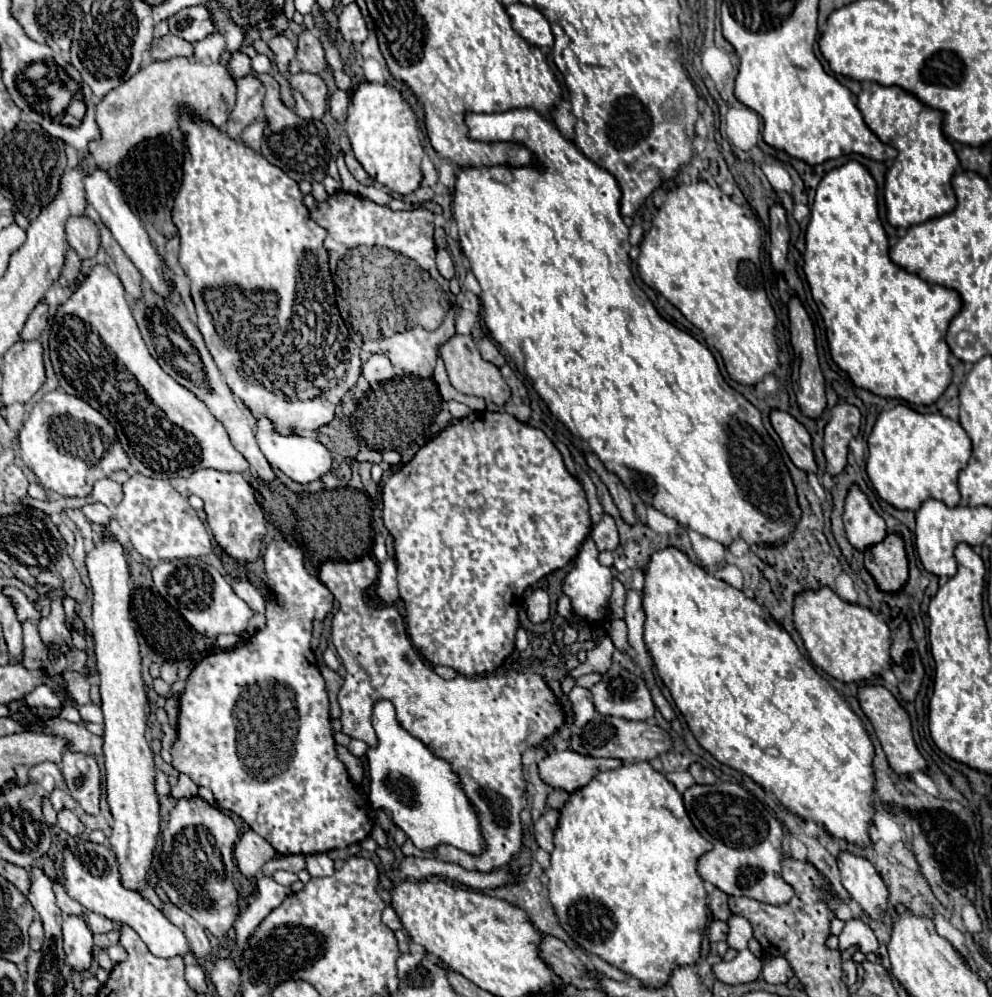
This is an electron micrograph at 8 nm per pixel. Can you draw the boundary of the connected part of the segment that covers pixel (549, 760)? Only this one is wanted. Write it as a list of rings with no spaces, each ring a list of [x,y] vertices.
[[[552,751],[538,763],[538,775],[546,785],[572,793],[588,785],[596,773],[616,769],[618,765],[620,761],[616,759],[594,759],[574,751]]]

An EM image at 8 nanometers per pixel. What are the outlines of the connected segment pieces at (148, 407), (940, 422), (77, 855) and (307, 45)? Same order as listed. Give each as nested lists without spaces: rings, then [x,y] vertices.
[[[92,265],[86,277],[76,287],[76,291],[70,295],[70,299],[58,307],[50,329],[48,349],[60,387],[66,393],[72,393],[88,401],[88,405],[92,405],[114,425],[118,441],[120,445],[124,445],[124,451],[128,453],[128,459],[138,473],[156,479],[174,479],[190,477],[194,471],[204,467],[240,473],[248,469],[246,459],[232,447],[222,423],[210,415],[206,405],[200,399],[196,399],[196,395],[178,385],[152,359],[130,313],[126,291],[120,285],[116,273],[108,265]]]
[[[896,405],[888,411],[882,411],[876,419],[876,425],[868,437],[868,459],[866,459],[866,473],[868,479],[878,493],[878,497],[902,511],[918,511],[928,497],[942,501],[948,507],[956,507],[960,503],[960,493],[956,487],[956,477],[960,469],[966,467],[966,461],[972,455],[972,443],[966,431],[960,427],[958,421],[950,421],[942,415],[922,415],[906,405]]]
[[[78,839],[76,843],[64,849],[62,873],[64,887],[72,899],[82,903],[86,911],[94,911],[98,915],[108,917],[116,925],[128,925],[130,929],[134,929],[148,945],[152,955],[168,959],[174,955],[184,957],[186,953],[192,953],[188,939],[176,925],[172,925],[140,891],[124,889],[124,885],[120,885],[120,865],[116,865],[116,855],[108,847]]]
[[[304,31],[298,37],[296,61],[304,73],[316,73],[318,75],[328,67],[326,57],[324,57],[324,49],[312,31]]]

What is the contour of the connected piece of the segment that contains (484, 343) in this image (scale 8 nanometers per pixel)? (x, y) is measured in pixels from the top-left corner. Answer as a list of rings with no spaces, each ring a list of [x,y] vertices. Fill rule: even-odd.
[[[484,337],[484,339],[478,343],[478,349],[480,349],[480,355],[482,355],[484,361],[488,361],[488,363],[492,363],[492,365],[496,365],[496,367],[502,367],[502,365],[506,363],[504,355],[498,351],[498,347],[496,347],[488,337]]]

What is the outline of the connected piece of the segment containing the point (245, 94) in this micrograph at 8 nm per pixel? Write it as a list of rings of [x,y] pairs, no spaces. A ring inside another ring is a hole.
[[[248,75],[248,77],[238,81],[236,105],[234,105],[232,113],[230,113],[226,129],[224,129],[224,133],[228,133],[228,137],[240,139],[242,131],[248,125],[252,125],[252,121],[256,121],[256,119],[260,119],[264,115],[262,97],[264,97],[264,87],[256,77]]]

